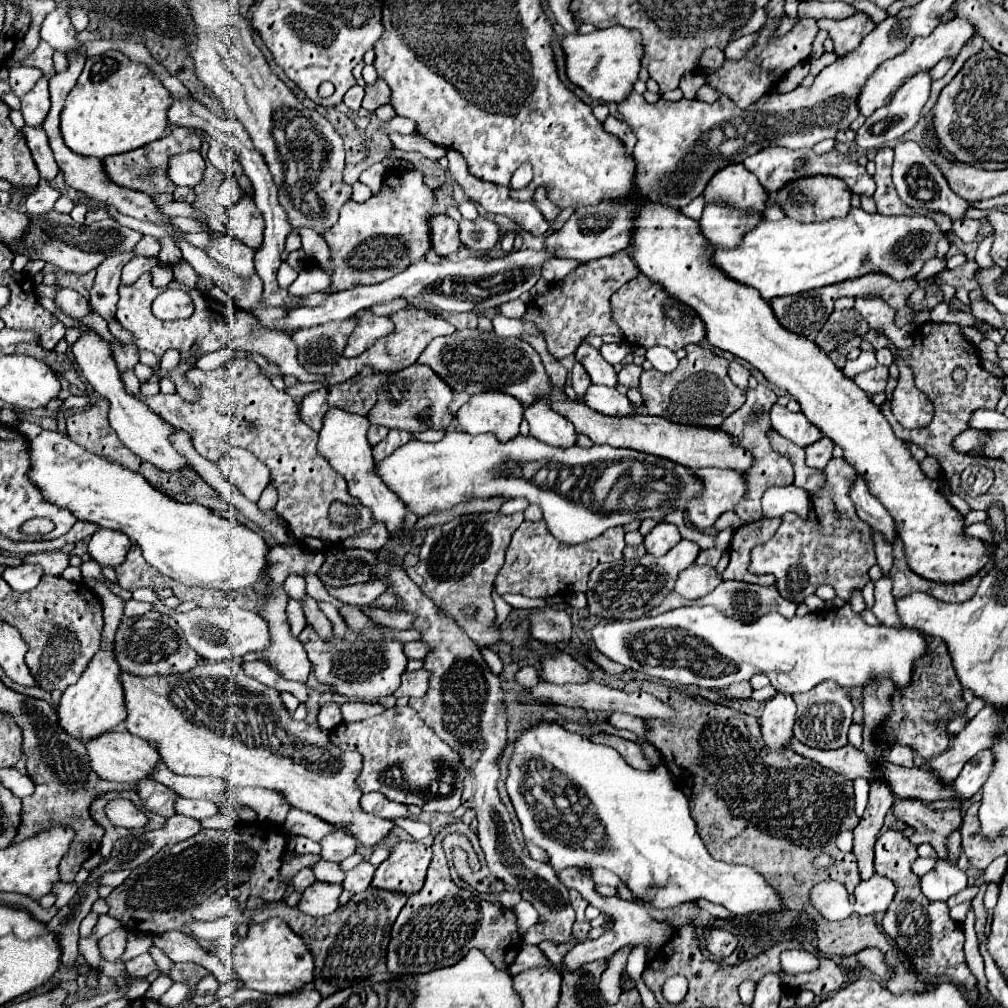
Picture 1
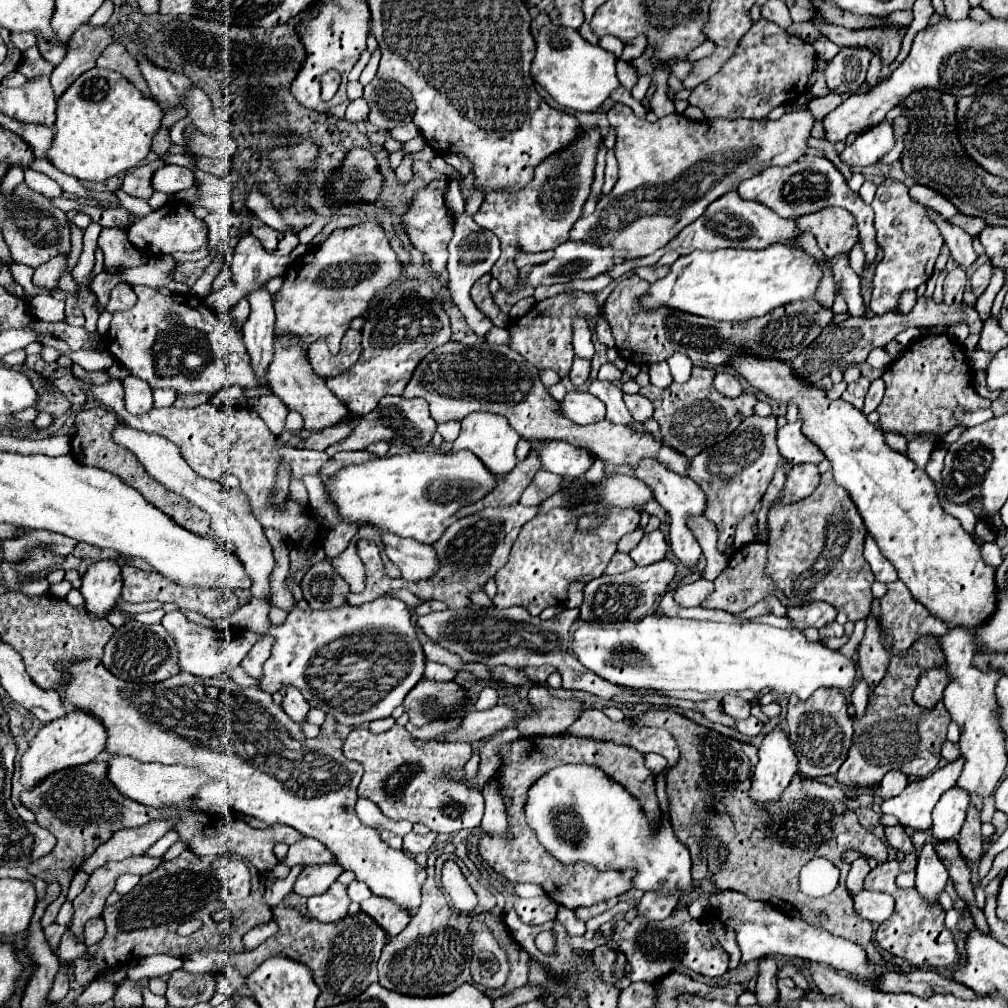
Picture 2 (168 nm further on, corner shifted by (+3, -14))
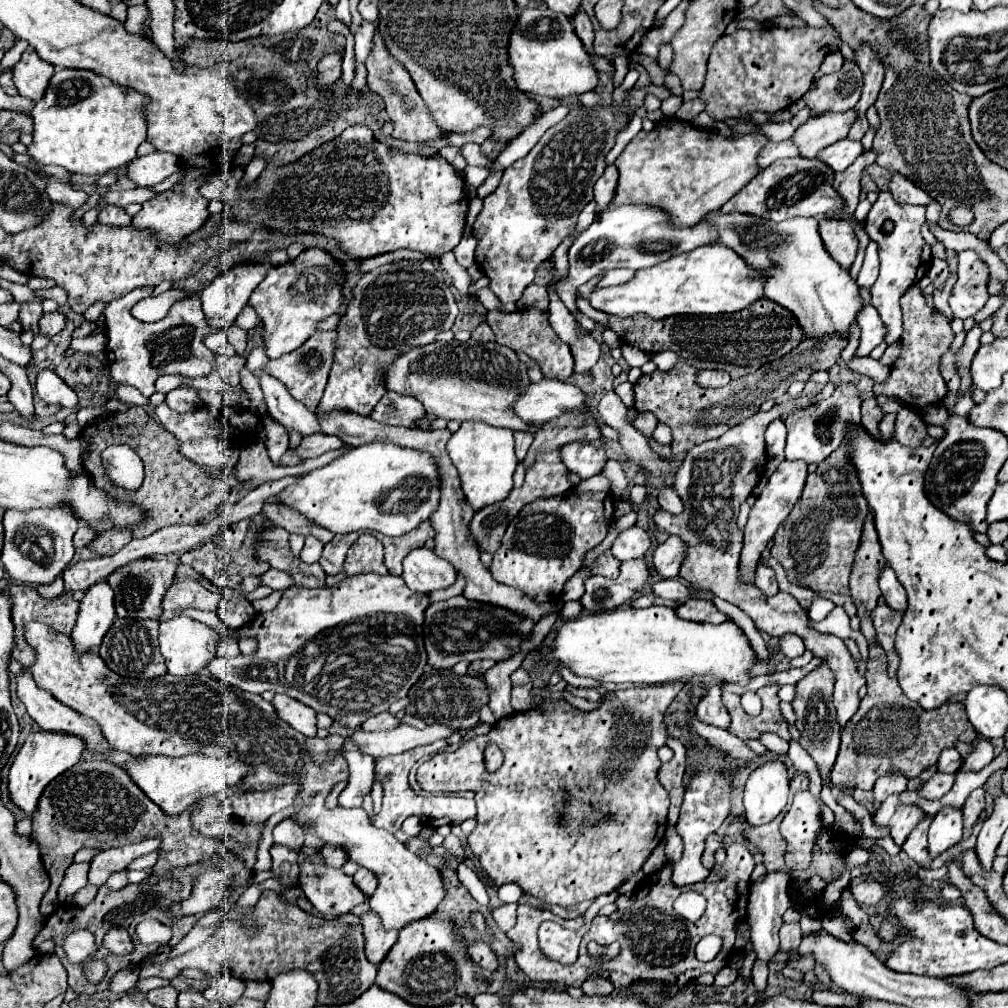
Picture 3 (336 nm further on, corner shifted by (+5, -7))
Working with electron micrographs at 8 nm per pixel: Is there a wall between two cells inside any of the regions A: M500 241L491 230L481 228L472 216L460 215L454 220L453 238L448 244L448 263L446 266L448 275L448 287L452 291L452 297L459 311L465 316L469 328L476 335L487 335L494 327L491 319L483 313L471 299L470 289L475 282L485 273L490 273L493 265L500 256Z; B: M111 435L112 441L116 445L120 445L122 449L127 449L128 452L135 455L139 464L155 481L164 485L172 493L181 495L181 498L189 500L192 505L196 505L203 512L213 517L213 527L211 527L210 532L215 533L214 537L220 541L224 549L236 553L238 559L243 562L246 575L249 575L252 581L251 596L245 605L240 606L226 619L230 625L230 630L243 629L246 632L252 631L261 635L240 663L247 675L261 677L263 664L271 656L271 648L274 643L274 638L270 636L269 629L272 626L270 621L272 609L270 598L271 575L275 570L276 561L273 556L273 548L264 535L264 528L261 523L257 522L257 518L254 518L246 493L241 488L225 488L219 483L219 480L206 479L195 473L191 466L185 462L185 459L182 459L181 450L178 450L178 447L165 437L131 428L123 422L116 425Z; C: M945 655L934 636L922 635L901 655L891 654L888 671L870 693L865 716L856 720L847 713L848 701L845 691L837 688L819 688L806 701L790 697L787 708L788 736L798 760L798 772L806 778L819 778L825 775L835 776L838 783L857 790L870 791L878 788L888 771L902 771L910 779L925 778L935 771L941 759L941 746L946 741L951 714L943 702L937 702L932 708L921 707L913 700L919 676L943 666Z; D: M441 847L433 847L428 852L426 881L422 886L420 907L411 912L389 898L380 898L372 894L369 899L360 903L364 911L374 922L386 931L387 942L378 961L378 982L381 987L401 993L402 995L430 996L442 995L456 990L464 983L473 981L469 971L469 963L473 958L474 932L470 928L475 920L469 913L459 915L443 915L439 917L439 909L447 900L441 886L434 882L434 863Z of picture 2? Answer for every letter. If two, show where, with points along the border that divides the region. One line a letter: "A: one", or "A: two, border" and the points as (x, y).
A: one
B: one
C: two, border (855, 719), (852, 722), (853, 732), (850, 746), (847, 749), (845, 759), (834, 775)
D: two, border (413, 913), (406, 925), (389, 940)

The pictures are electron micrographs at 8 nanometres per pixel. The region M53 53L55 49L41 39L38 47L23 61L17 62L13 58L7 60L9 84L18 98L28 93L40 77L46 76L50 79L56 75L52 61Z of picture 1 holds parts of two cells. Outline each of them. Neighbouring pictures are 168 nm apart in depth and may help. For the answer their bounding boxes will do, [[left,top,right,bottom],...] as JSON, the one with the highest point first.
[[7,39,57,79],[7,64,43,98]]

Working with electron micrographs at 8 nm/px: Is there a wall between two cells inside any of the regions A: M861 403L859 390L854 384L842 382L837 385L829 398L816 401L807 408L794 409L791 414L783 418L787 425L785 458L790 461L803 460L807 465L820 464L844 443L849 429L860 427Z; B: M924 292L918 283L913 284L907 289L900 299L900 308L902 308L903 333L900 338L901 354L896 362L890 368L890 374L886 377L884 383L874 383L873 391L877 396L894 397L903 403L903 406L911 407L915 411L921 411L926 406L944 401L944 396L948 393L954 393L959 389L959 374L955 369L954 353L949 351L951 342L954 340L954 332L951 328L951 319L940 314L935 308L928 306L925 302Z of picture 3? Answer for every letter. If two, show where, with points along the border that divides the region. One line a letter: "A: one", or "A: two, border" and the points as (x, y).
A: one
B: two, border (948, 351), (945, 351), (940, 356), (938, 363), (938, 369), (948, 392)

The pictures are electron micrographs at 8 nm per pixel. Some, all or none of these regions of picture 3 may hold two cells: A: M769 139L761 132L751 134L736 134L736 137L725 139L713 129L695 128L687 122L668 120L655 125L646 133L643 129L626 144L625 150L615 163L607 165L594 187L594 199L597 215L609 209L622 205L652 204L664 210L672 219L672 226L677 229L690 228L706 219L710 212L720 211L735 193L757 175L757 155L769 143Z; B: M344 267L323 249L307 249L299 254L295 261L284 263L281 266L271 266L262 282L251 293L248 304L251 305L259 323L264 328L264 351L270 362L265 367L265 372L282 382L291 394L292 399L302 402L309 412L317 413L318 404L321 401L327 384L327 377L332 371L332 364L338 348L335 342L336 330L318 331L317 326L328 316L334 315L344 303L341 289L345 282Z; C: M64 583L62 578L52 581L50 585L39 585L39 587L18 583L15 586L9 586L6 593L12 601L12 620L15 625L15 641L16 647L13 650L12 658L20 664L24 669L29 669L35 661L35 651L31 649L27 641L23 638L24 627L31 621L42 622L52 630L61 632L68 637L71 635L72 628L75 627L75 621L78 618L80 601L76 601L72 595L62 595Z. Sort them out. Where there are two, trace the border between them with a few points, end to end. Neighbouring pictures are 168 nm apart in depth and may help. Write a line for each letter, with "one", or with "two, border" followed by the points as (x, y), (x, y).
A: two, border (614, 163), (618, 176), (610, 206)
B: two, border (318, 331), (290, 352), (270, 360)
C: two, border (36, 587), (36, 591), (43, 597), (49, 598), (61, 594)

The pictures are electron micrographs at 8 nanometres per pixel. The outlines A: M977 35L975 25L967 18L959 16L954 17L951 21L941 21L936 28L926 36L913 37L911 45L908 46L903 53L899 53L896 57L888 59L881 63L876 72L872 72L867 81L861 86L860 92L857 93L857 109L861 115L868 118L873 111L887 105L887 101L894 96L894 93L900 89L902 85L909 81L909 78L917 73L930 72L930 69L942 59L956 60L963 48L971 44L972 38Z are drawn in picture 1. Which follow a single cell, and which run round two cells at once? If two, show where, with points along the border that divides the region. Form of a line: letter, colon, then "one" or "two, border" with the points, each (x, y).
A: one

